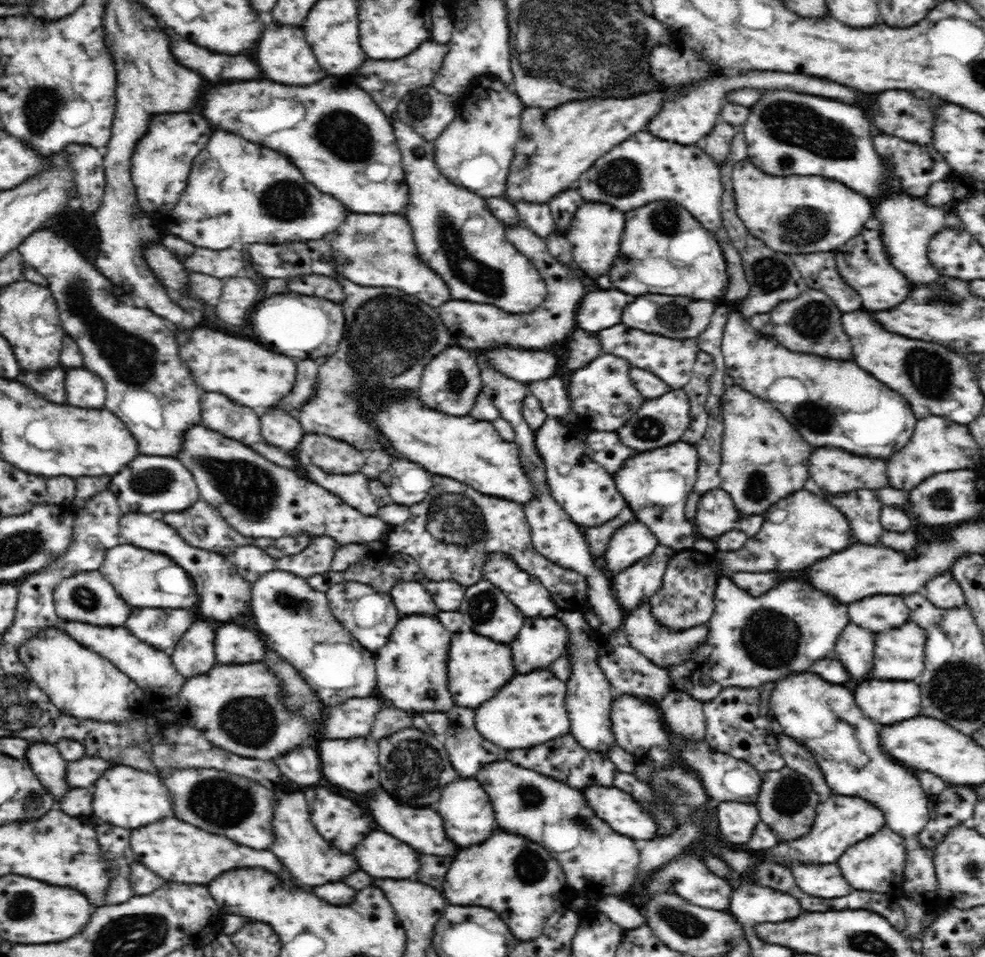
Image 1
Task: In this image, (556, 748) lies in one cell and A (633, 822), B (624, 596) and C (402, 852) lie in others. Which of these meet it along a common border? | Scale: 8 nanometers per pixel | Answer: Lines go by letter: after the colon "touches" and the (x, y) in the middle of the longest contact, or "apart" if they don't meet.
A: touches (596, 784)
B: apart
C: apart

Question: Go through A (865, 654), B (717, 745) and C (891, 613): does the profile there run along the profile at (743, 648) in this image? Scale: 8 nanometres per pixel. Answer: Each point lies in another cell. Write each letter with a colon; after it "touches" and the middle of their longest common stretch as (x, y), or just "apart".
A: touches (838, 638)
B: touches (732, 686)
C: touches (848, 613)

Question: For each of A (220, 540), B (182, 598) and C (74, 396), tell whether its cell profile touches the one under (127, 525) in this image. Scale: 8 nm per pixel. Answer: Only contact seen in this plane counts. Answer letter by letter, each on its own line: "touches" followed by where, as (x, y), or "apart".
A: touches (186, 541)
B: touches (175, 563)
C: apart

